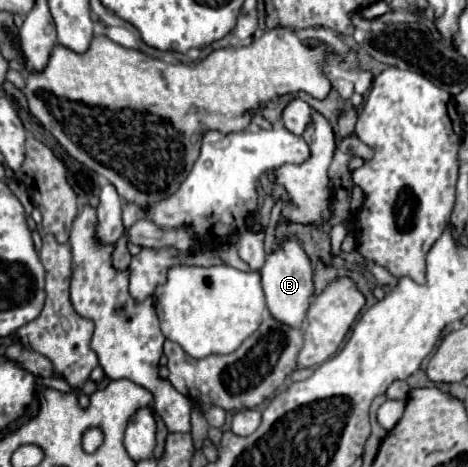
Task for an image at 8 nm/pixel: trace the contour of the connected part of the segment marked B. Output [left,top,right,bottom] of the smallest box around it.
[261,242,313,328]

